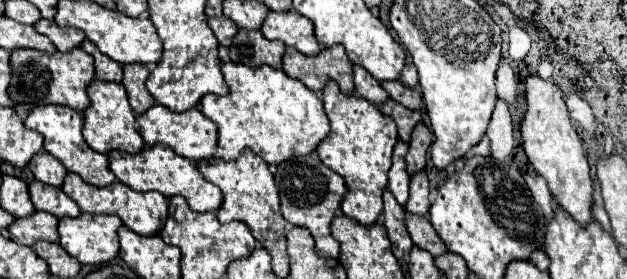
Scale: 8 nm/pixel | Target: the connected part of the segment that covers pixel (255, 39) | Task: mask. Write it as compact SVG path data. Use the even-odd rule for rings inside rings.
M239 30L229 48L229 58L247 66L271 64L273 68L281 68L283 52L285 44L279 44L277 40L267 40L261 32Z

